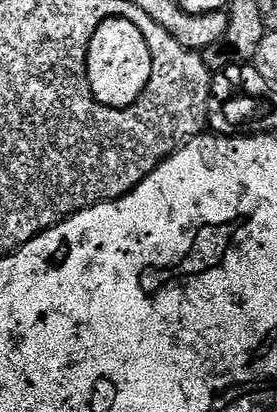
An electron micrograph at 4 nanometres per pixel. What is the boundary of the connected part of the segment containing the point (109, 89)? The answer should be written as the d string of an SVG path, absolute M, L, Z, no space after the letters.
M107 19L101 23L89 45L87 74L90 90L99 103L114 110L128 109L147 89L152 74L151 48L146 33L135 21L127 19Z

